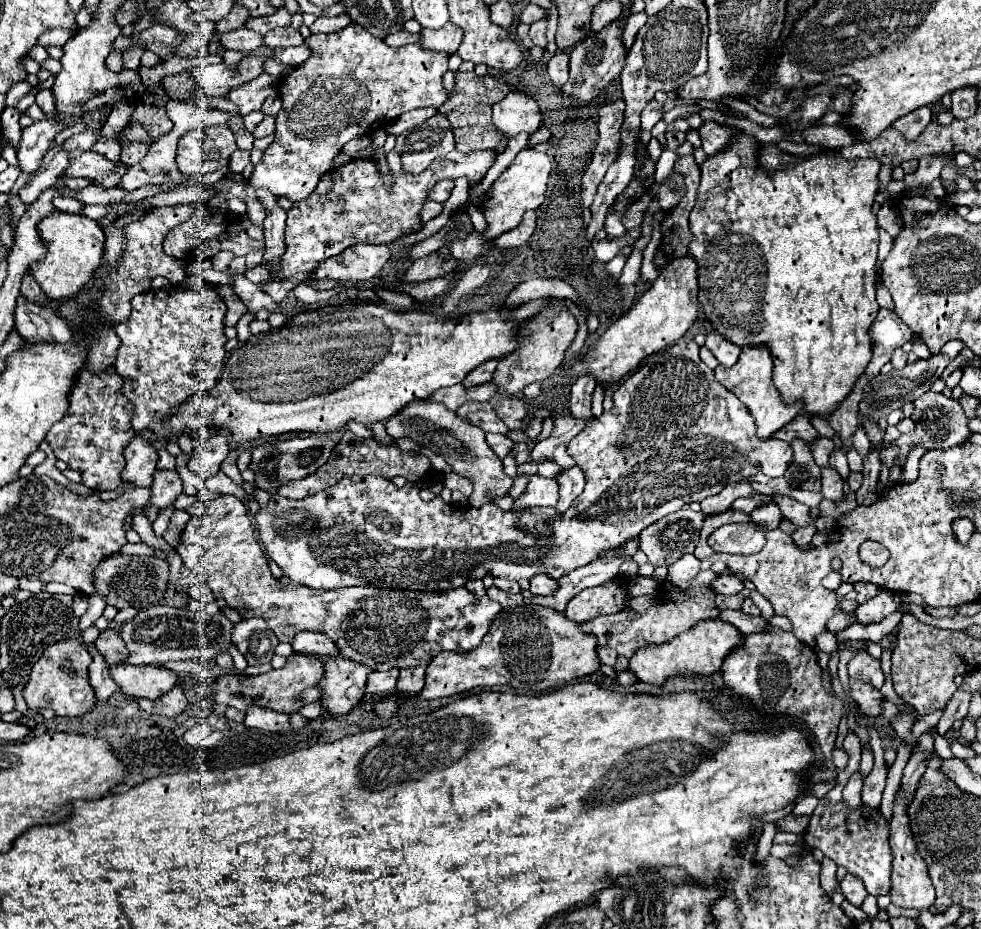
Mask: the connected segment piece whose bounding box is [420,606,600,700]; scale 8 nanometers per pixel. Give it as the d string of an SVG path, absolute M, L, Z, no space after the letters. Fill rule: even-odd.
M520 606L516 612L496 614L482 644L472 652L440 652L426 668L426 684L420 698L446 698L468 692L478 686L512 686L520 694L546 692L564 686L576 678L596 672L600 660L596 656L596 636L584 634L580 626L562 612L544 606ZM518 616L520 634L510 634L510 620Z

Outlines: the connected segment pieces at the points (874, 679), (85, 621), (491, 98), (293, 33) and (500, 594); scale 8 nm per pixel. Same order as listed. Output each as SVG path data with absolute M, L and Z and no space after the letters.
M860 650L848 662L848 674L856 680L870 682L874 688L880 688L884 684L884 674L882 674L882 668L880 668L880 660L872 658L866 650Z
M94 592L94 594L90 596L90 604L88 604L86 614L80 618L78 630L80 630L80 632L84 632L90 624L94 624L94 622L100 618L100 614L104 612L104 608L106 608L106 600L104 600L98 592Z
M458 72L456 74L456 88L454 96L448 98L438 112L444 114L452 126L456 150L460 152L474 152L474 150L488 150L498 148L502 142L502 132L496 130L492 122L492 104L500 102L508 94L508 86L496 76L476 76L474 72Z
M286 26L286 28L276 28L268 34L264 34L264 44L274 50L284 50L288 46L304 44L304 38L300 36L298 30L294 30L292 26Z
M490 586L490 588L486 588L486 594L488 594L488 597L491 600L500 602L503 610L507 610L511 606L526 604L526 600L521 594L509 595L509 593L500 590L500 588L496 588L496 586Z

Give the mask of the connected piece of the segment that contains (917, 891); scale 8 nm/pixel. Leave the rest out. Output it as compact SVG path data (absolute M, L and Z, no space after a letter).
M912 794L904 800L896 800L894 804L894 818L890 822L890 848L892 848L892 888L890 888L890 898L892 904L900 908L912 908L912 910L928 910L934 904L934 886L928 878L926 864L916 852L916 844L912 840L912 832L908 826L908 816L906 816L906 806L910 804Z

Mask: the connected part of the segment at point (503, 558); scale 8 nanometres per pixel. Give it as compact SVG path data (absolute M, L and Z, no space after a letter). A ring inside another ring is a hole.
M682 338L648 356L618 384L612 400L614 406L604 412L598 422L592 420L592 424L568 444L568 454L584 470L586 488L562 516L546 514L552 518L544 518L544 508L524 512L504 512L494 504L468 508L446 504L440 494L430 502L422 502L418 486L412 482L404 488L396 488L382 476L350 476L302 500L271 495L268 503L254 514L260 540L268 558L280 566L286 578L312 590L378 586L436 592L464 586L472 578L484 578L486 572L502 578L508 576L510 580L530 580L538 572L560 578L590 564L602 552L636 538L648 524L680 510L684 504L718 494L730 482L740 482L760 472L770 478L784 476L792 460L788 442L776 438L762 440L756 436L752 414L748 414L748 408L744 408L732 392L716 382L714 370L702 362L698 344L692 338Z

